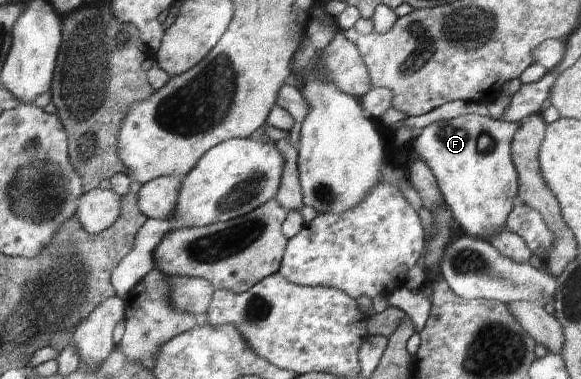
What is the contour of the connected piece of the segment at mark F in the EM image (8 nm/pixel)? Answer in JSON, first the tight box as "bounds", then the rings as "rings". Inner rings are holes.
{"bounds":[409,114,524,239],"rings":[[[462,114],[450,120],[432,122],[413,135],[409,155],[428,164],[453,220],[463,227],[461,232],[488,239],[506,228],[506,218],[512,212],[514,198],[519,194],[519,175],[515,169],[514,156],[511,154],[511,144],[522,122],[524,120],[506,122],[478,114]]]}

